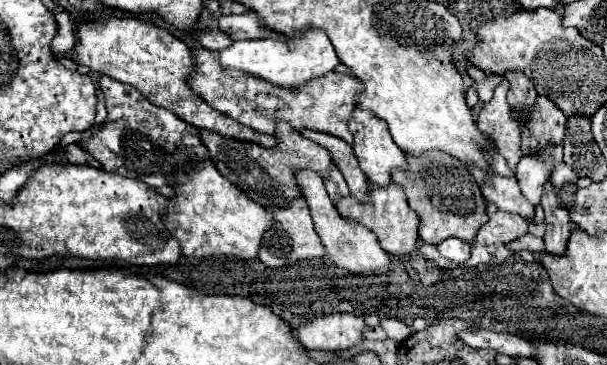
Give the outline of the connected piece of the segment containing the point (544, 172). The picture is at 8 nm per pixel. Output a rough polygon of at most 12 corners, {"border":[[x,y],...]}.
{"border":[[550,143],[516,165],[518,185],[532,205],[564,163],[562,143]]}

